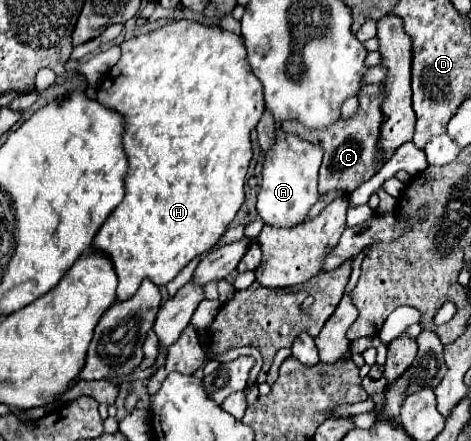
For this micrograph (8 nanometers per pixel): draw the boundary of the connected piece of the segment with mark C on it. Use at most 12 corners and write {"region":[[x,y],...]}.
{"region":[[367,84],[359,112],[323,132],[285,122],[319,144],[319,192],[351,194],[375,176],[383,84]]}

